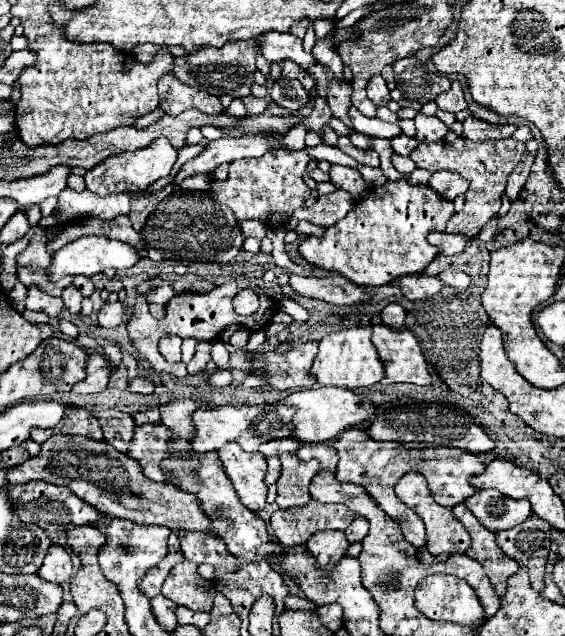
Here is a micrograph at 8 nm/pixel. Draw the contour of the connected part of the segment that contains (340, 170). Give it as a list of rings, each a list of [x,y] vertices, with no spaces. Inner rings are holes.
[[[334,164],[332,170],[330,170],[330,180],[332,180],[332,184],[336,184],[338,188],[350,192],[354,200],[360,200],[360,198],[366,196],[366,192],[368,192],[368,184],[364,182],[362,174],[360,174],[356,168],[348,168],[348,166],[338,166],[338,164]]]

